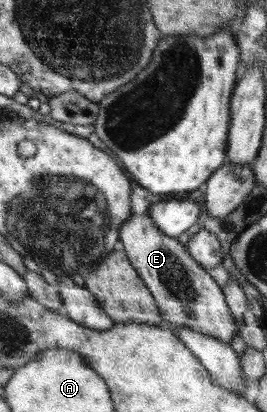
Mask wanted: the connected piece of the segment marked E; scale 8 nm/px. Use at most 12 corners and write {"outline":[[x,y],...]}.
{"outline":[[145,214],[121,249],[164,326],[231,343],[222,286]]}

